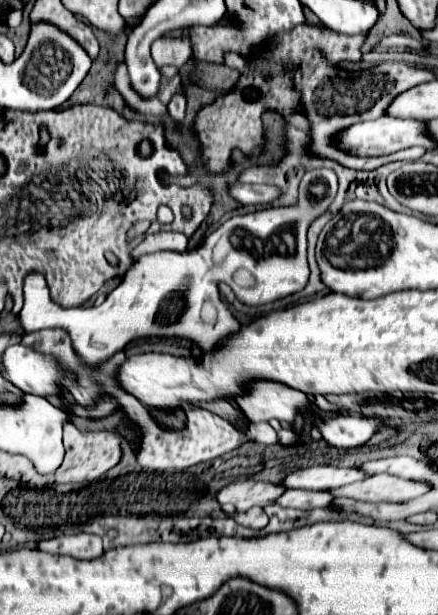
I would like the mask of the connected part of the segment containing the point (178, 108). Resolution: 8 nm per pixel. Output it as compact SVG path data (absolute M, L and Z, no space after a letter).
M176 94L172 98L172 102L168 104L168 110L170 110L170 118L176 122L176 124L182 124L184 116L186 116L186 98L182 94Z

